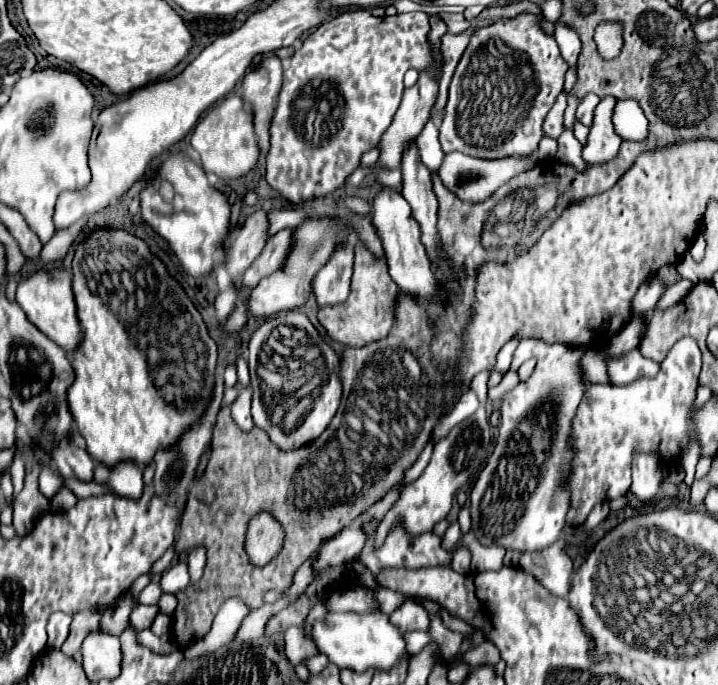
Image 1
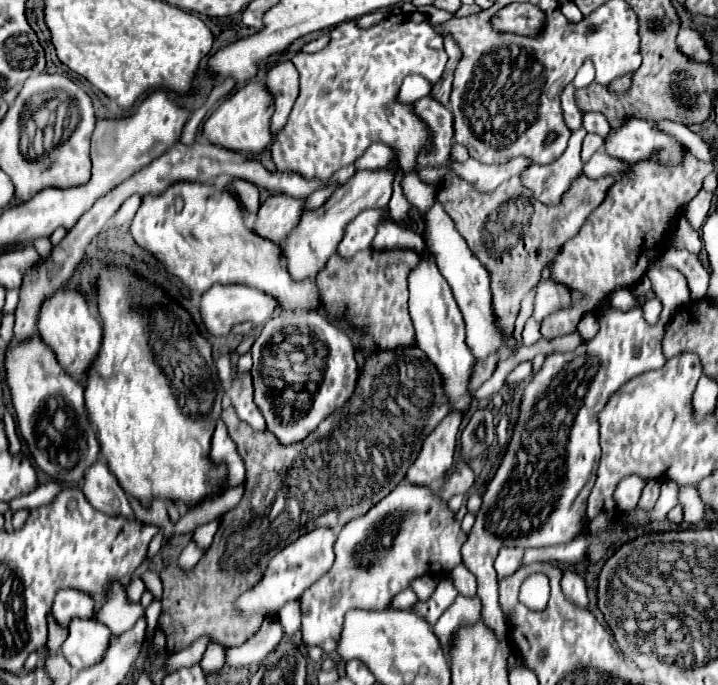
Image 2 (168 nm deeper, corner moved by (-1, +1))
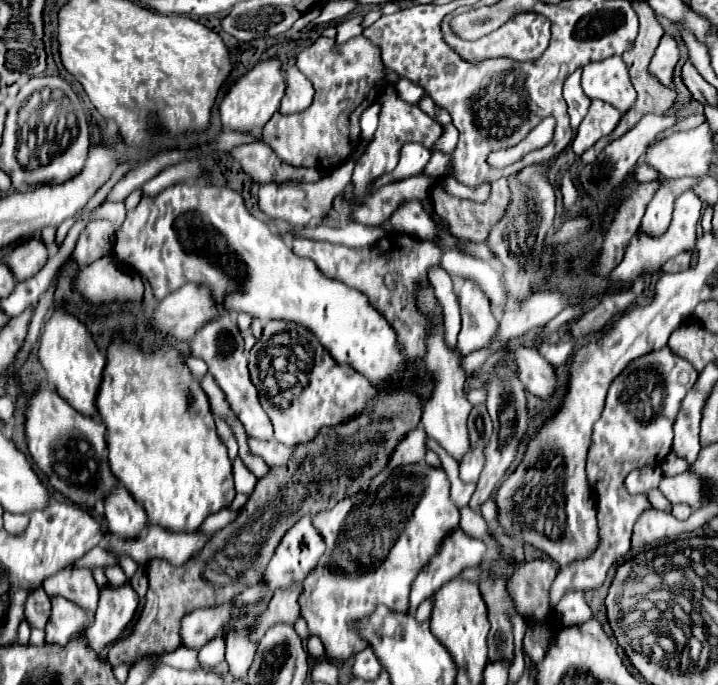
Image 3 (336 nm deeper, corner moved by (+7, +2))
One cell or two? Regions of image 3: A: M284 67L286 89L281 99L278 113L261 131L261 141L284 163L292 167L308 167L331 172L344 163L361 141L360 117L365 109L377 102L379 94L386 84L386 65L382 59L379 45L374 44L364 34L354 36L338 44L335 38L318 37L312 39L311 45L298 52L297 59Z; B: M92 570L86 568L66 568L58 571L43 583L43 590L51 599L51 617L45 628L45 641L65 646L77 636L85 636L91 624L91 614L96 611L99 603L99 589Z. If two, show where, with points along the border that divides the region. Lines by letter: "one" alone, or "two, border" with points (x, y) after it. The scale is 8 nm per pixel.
A: two, border (293, 61), (310, 81), (314, 94), (311, 103), (298, 112), (278, 113)
B: two, border (50, 597), (52, 595), (64, 597), (91, 613)

